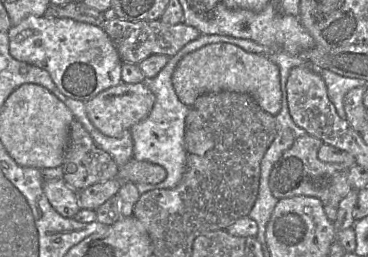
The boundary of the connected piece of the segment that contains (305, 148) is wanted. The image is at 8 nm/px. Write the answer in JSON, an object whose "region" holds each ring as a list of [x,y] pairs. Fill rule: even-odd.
{"region":[[[308,134],[295,140],[274,164],[269,175],[269,188],[278,200],[294,196],[310,196],[319,199],[331,222],[338,215],[339,204],[352,190],[348,182],[349,168],[341,164],[326,163],[319,159],[318,152],[323,142]]]}

